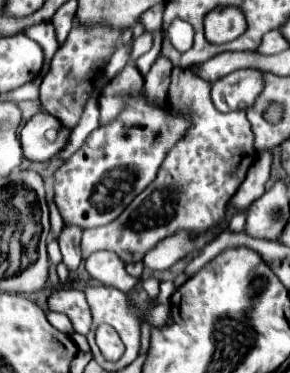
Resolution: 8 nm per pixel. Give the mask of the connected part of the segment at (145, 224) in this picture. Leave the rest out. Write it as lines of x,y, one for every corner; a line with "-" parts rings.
174,68
167,103
176,113
189,113
192,120
190,132
170,148
170,154
166,154
166,160
156,178
146,186
146,192
136,196
118,220
110,226
84,230
84,260
96,250
110,250
126,264
142,262
144,254
172,232
202,232
214,226
224,216
224,208
246,178
250,164
254,164
258,152
254,152
254,132
246,120
246,112
216,112
210,100
210,84
198,78
192,70

